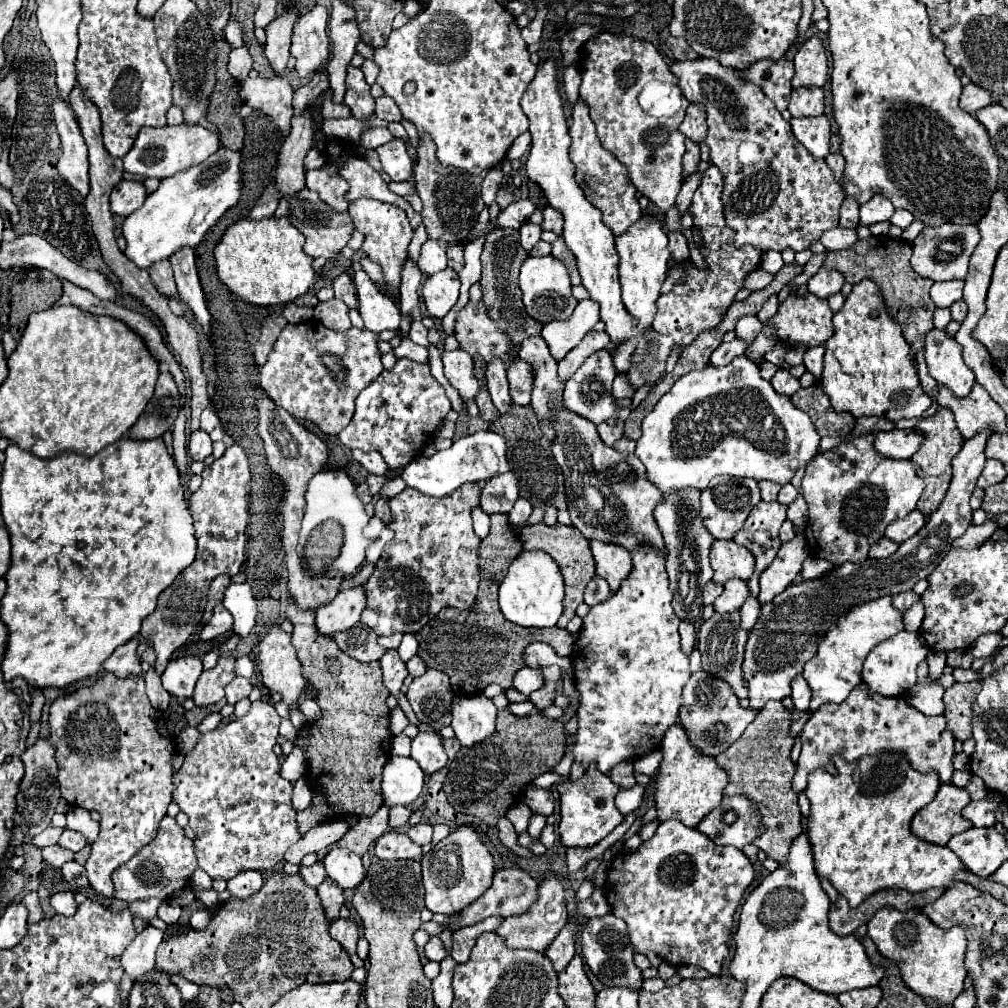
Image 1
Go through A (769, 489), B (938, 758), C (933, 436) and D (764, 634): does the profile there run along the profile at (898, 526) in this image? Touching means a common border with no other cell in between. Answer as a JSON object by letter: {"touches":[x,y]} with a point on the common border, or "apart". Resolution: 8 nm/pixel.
{"A":"apart","B":"apart","C":{"touches":[922,512]},"D":{"touches":[914,534]}}

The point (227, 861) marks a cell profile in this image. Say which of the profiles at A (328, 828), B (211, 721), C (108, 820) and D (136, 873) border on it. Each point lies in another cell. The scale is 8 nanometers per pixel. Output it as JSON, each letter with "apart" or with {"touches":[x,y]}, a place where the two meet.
{"A":{"touches":[291,846]},"B":{"touches":[211,730]},"C":{"touches":[173,789]},"D":{"touches":[195,853]}}

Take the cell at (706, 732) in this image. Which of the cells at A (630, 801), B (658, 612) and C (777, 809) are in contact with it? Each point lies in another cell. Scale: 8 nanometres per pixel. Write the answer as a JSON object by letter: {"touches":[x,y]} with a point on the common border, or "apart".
{"A":"apart","B":{"touches":[681,696]},"C":{"touches":[738,738]}}

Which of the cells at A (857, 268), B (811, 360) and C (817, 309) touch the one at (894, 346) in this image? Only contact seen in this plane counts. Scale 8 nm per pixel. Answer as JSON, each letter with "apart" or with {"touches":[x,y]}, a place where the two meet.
{"A":{"touches":[887,312]},"B":{"touches":[822,362]},"C":{"touches":[833,329]}}

